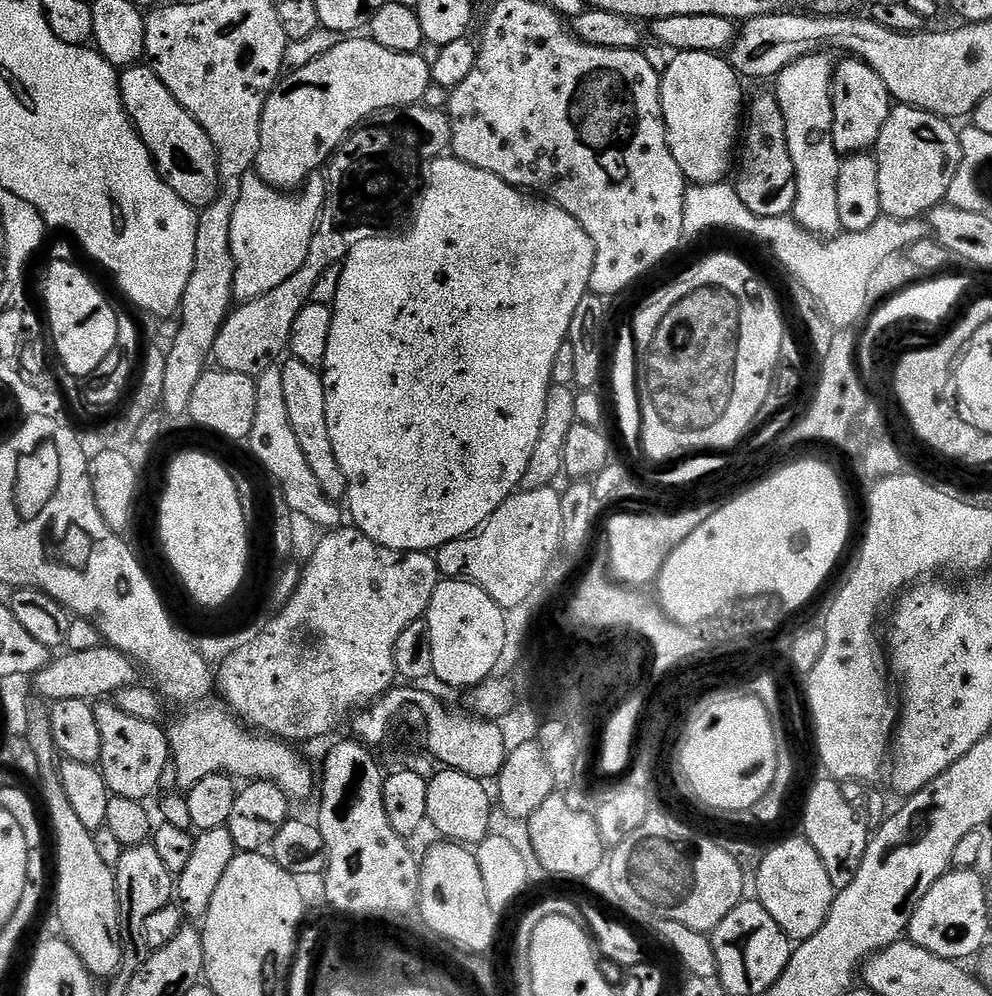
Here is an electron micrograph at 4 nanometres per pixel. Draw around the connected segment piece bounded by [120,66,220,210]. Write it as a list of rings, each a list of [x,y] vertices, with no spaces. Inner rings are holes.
[[[133,66],[120,72],[120,93],[124,109],[132,119],[133,126],[138,130],[142,142],[150,150],[156,168],[163,176],[164,181],[172,187],[188,205],[197,210],[209,208],[220,194],[220,164],[216,160],[216,148],[210,142],[206,130],[181,106],[178,98],[166,90],[166,82],[158,78],[158,74],[151,66]]]

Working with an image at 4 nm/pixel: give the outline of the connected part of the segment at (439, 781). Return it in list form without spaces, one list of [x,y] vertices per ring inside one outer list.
[[[444,768],[437,771],[428,780],[428,793],[426,794],[427,820],[437,827],[437,830],[445,841],[465,846],[480,845],[494,828],[492,826],[492,804],[494,808],[494,796],[493,793],[492,796],[488,793],[488,788],[489,785],[485,781],[478,778],[470,778],[466,774],[456,772],[453,768]]]

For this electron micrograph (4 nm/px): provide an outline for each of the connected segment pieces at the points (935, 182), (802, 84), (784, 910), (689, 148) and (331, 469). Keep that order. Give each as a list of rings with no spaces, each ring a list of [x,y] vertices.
[[[909,104],[893,107],[874,149],[883,215],[892,219],[914,219],[945,203],[961,161],[959,131],[957,125],[952,124],[955,123],[951,119]]]
[[[813,54],[798,58],[786,70],[782,70],[780,75],[775,77],[774,94],[778,98],[778,106],[782,106],[782,118],[786,118],[786,146],[790,146],[790,158],[794,161],[794,174],[796,175],[796,205],[791,210],[791,215],[795,217],[797,223],[806,231],[816,233],[819,237],[831,238],[841,231],[840,219],[838,218],[838,174],[840,173],[840,161],[842,159],[834,146],[832,137],[832,127],[834,126],[834,106],[832,105],[832,73],[834,71],[834,60],[831,60],[828,54]]]
[[[796,834],[781,844],[776,844],[765,851],[762,864],[754,872],[756,878],[755,899],[778,922],[778,926],[793,942],[809,940],[826,922],[826,914],[830,914],[830,906],[834,902],[837,889],[826,874],[826,866],[822,866],[822,858],[818,858],[818,850],[810,846],[803,835]]]
[[[677,52],[671,58],[673,60],[669,62],[668,69],[663,69],[660,78],[660,105],[662,106],[662,114],[664,115],[664,125],[666,126],[666,134],[668,135],[670,154],[674,154],[674,162],[678,162],[678,166],[682,170],[685,181],[691,182],[693,185],[719,184],[727,181],[730,173],[733,171],[734,153],[737,151],[738,141],[742,136],[742,113],[746,108],[744,88],[740,85],[740,83],[742,83],[742,77],[739,72],[735,72],[732,69],[732,65],[728,63],[723,55],[714,52]]]
[[[285,359],[282,364],[282,390],[286,397],[286,410],[290,414],[290,426],[298,438],[298,446],[302,446],[302,454],[306,454],[306,463],[314,478],[318,478],[318,486],[326,490],[326,496],[331,500],[343,501],[348,494],[348,483],[346,474],[342,474],[342,466],[338,466],[334,445],[330,443],[330,429],[326,427],[323,375],[317,369],[306,366],[306,362]]]

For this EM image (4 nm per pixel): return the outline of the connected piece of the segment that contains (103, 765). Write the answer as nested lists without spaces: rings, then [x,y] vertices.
[[[114,702],[97,703],[94,718],[98,722],[98,734],[102,734],[98,767],[109,793],[141,802],[147,801],[147,796],[157,794],[159,778],[170,759],[167,731],[157,722],[142,722],[130,714],[122,714]]]

